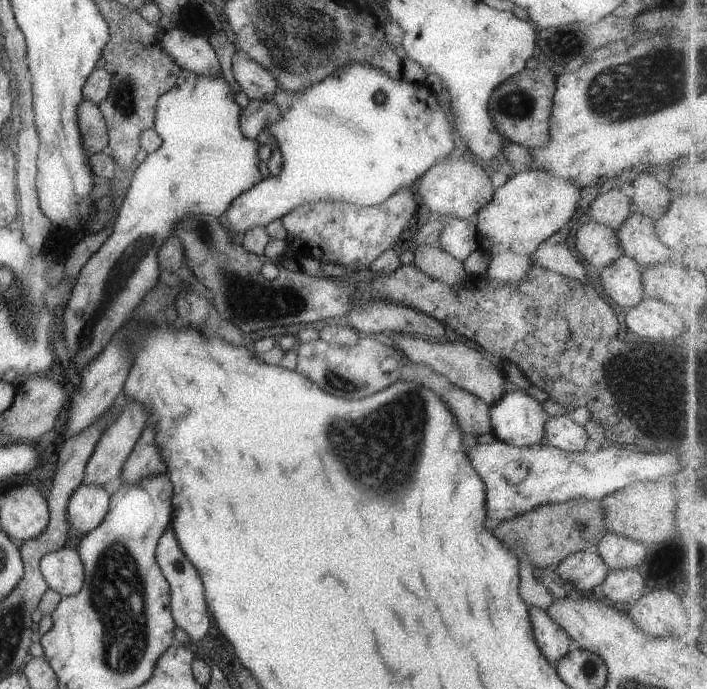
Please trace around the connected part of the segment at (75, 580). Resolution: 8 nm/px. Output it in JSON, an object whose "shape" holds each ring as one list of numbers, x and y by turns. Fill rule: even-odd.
{"shape":[[69,547,44,554,39,561,39,570,46,585,60,596,77,594,83,584,83,565,78,552]]}

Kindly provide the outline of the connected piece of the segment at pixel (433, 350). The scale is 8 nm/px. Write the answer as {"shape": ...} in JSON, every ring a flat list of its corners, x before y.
{"shape":[[402,333,387,334,387,342,404,353,405,360,414,363,423,363,431,367,437,374,441,374,449,382,465,392,473,393,480,398,487,406,495,402,504,393,504,376,499,367,493,367,479,352,465,346,460,342,447,342,441,344,438,340,427,338,411,338,411,335]]}

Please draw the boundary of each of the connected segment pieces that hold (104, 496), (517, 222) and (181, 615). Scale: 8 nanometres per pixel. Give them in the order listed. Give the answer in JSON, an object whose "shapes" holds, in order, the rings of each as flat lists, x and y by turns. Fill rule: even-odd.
{"shapes":[[[79,484,66,504,69,526,84,535,92,531,105,516,110,495,100,486]],[[521,167,473,214,471,221,477,231,479,250,490,256,510,252,529,257,539,243,569,222,579,197,580,188,573,180,560,179,540,169]],[[171,523,166,526,166,530,159,537,154,557,170,588,170,613,174,626,184,630,189,639,201,638,209,626,209,614,207,614,207,607,203,600,203,586,201,586,201,580,199,580,195,568,191,566,191,562,181,554]]]}

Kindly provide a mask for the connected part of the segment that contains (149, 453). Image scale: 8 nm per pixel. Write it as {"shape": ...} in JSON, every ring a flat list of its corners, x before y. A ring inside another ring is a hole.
{"shape":[[153,416,146,418,146,425,135,441,131,452,122,464,121,478,123,483,133,484,145,477,152,477,165,472,165,464,159,458,153,438]]}

